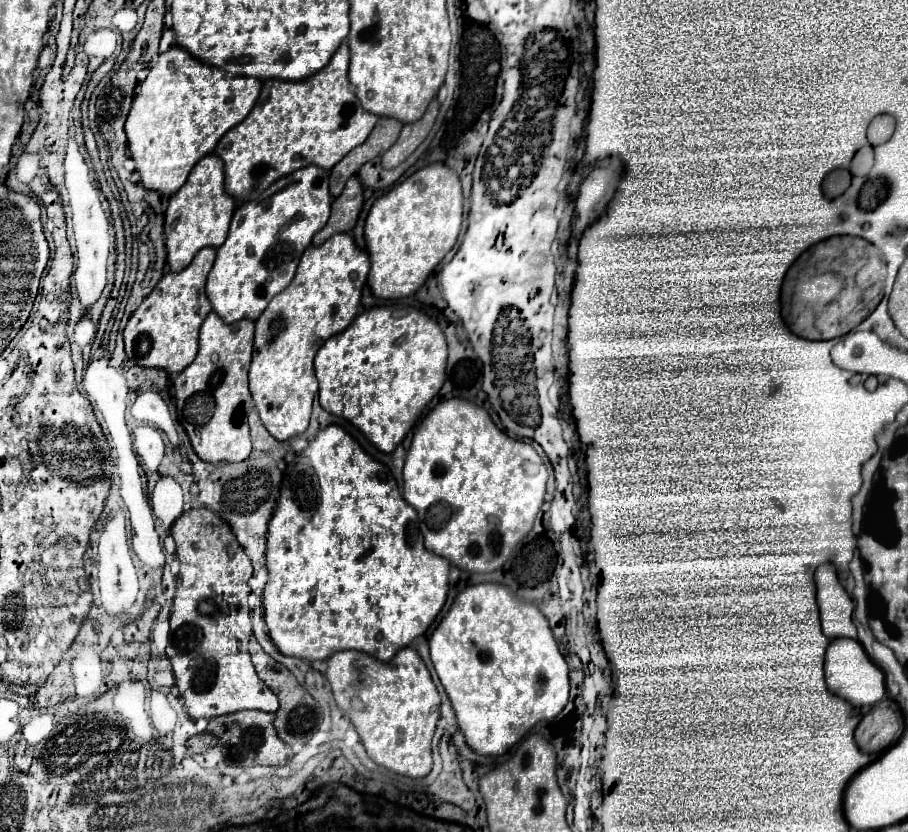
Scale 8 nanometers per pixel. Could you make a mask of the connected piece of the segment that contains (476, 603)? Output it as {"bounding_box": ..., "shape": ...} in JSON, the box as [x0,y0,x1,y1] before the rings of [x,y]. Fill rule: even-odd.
{"bounding_box":[430,585,568,755],"shape":[[[470,585],[458,593],[450,611],[430,637],[430,657],[452,703],[458,727],[464,733],[468,747],[478,755],[504,755],[538,721],[554,719],[568,703],[568,665],[546,617],[536,605],[518,599],[504,585]]]}

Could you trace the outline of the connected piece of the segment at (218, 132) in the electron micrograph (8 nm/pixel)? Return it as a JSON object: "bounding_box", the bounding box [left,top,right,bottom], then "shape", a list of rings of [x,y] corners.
{"bounding_box":[126,47,262,195],"shape":[[[170,47],[156,65],[132,101],[126,119],[128,151],[140,173],[140,185],[162,195],[174,195],[192,167],[214,151],[220,137],[238,125],[254,107],[262,81],[252,77],[226,77],[224,69],[200,63],[182,47]]]}

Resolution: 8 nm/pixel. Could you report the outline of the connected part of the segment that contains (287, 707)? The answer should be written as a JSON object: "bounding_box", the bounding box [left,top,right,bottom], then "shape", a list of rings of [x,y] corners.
{"bounding_box":[250,637,320,747],"shape":[[[252,637],[250,639],[250,655],[252,655],[252,663],[256,667],[256,673],[260,675],[260,679],[278,695],[280,699],[280,709],[276,711],[276,719],[274,719],[274,727],[278,737],[288,743],[290,747],[298,747],[310,741],[310,737],[316,731],[316,725],[320,721],[320,709],[318,703],[314,701],[314,697],[296,681],[296,677],[280,663],[276,663],[270,655],[266,655],[262,651],[262,647],[258,645],[258,641]]]}

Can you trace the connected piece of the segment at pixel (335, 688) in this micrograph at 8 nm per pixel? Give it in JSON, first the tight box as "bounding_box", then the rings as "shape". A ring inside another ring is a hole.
{"bounding_box":[326,647,440,779],"shape":[[[404,647],[388,663],[358,651],[338,651],[328,659],[326,677],[338,707],[350,717],[374,763],[412,779],[430,773],[430,741],[440,717],[440,695],[416,649]]]}

